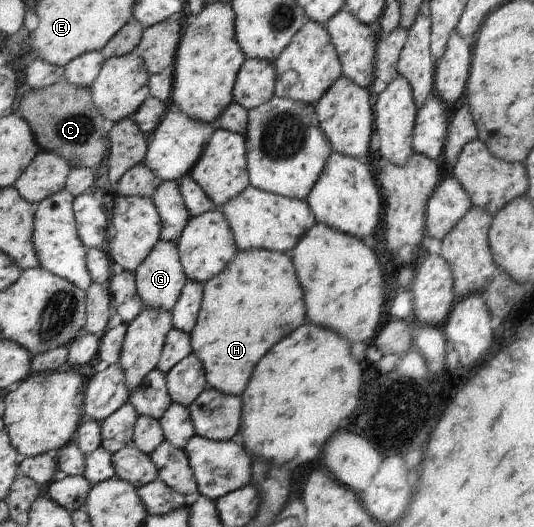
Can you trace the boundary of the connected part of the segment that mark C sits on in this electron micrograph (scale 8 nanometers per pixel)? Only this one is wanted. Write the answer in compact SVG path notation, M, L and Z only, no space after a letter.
M37 57L25 69L25 92L18 103L22 117L28 120L37 142L45 151L68 159L73 167L96 170L105 158L107 142L116 125L97 108L90 87L75 86L65 77L66 67L55 66Z

